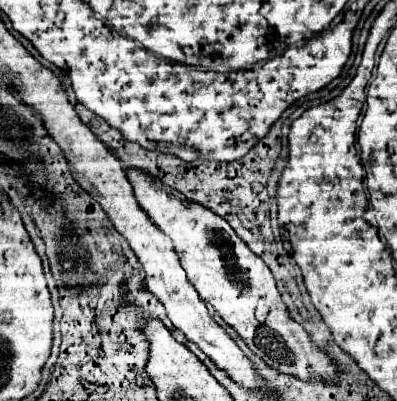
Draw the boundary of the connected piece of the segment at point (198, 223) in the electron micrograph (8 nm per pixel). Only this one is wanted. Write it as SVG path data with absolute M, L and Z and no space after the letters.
M126 168L134 198L174 244L180 266L188 274L188 282L200 298L214 306L222 320L234 328L246 346L260 356L268 366L284 374L294 374L302 380L324 378L332 380L336 366L332 360L312 346L306 330L288 316L286 304L280 298L270 268L258 258L232 230L232 226L206 206L182 198L178 190L168 188L160 178L150 178L136 168Z

